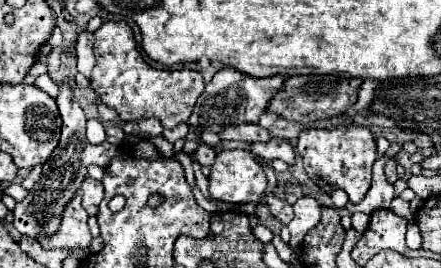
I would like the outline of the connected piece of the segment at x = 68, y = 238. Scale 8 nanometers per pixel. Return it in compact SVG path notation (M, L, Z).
M81 196L73 200L61 212L61 224L55 234L41 234L37 240L43 248L87 248L91 234L87 228L87 212L81 206Z

